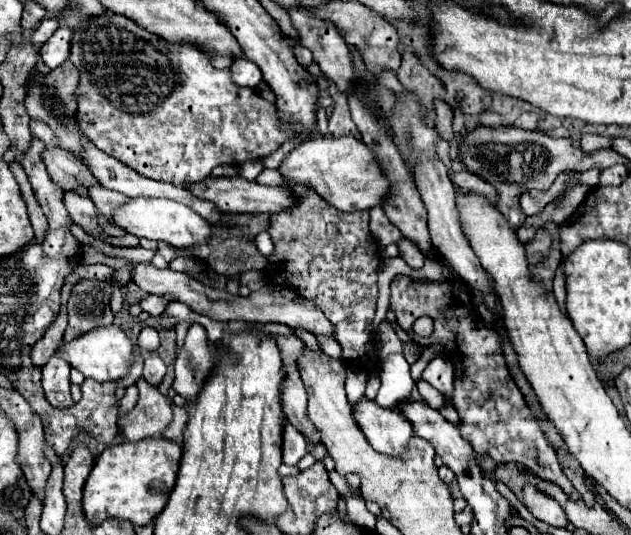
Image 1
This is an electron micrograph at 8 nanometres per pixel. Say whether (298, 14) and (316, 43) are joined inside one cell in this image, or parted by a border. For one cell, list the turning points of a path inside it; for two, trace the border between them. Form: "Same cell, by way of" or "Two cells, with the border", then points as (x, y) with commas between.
Same cell, by way of (311, 38)

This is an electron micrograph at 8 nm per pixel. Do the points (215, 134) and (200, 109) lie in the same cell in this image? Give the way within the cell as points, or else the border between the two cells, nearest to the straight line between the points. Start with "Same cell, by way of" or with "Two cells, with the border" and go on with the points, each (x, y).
Same cell, by way of (215, 118)

